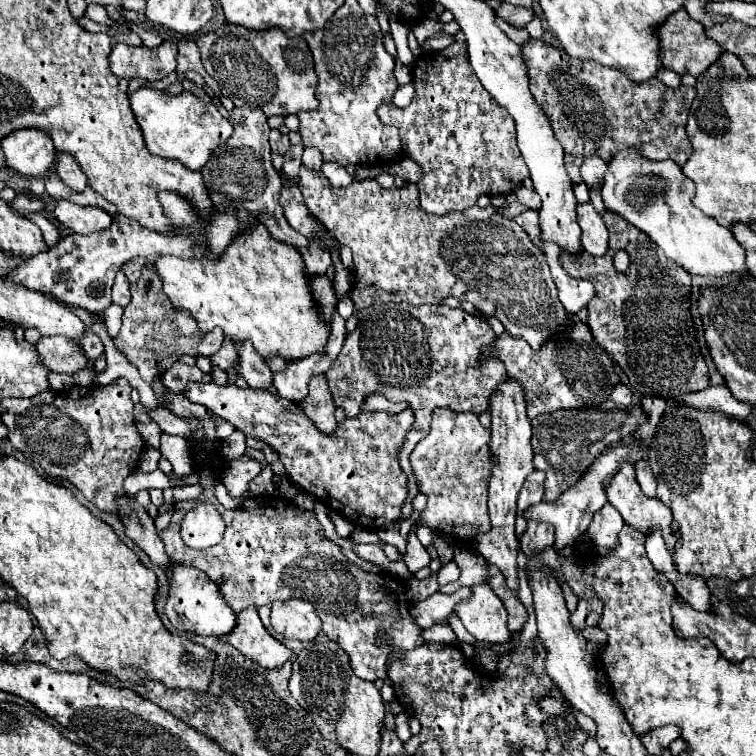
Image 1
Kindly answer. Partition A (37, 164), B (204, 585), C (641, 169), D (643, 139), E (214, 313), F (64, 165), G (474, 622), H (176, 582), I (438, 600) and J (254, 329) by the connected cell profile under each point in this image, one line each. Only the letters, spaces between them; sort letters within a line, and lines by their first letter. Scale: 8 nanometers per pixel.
A
B H
C
D
E J
F
G
I

